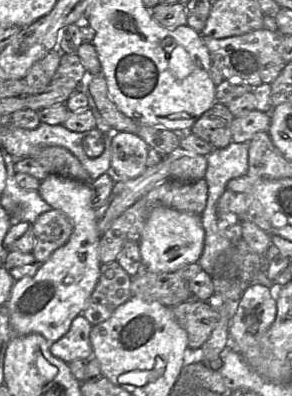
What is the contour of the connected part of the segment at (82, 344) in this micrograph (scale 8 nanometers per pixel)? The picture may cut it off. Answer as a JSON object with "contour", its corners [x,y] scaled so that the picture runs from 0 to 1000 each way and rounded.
{"contour":[[[267,795],[243,816],[229,841],[188,864],[171,866],[175,894],[223,917],[315,902],[305,856],[315,818],[284,798]]]}

